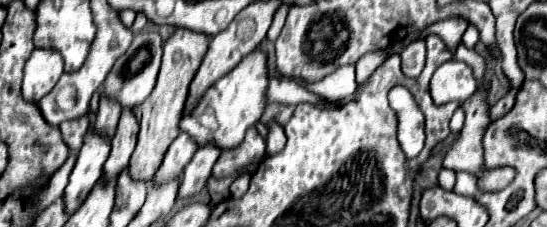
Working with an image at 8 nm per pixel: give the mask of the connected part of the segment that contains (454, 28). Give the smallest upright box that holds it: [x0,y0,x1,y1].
[421,16,469,56]

